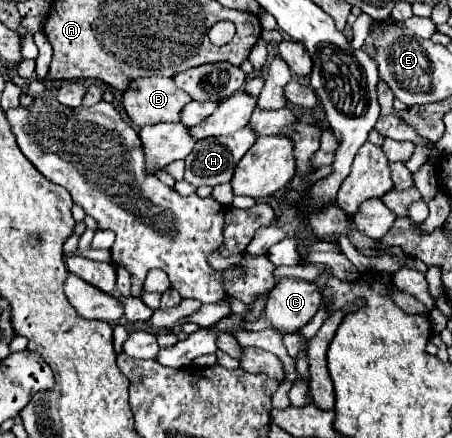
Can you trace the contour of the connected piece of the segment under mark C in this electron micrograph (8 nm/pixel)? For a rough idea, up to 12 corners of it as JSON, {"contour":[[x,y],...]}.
{"contour":[[284,277],[264,317],[278,333],[296,333],[316,315],[316,283]]}

